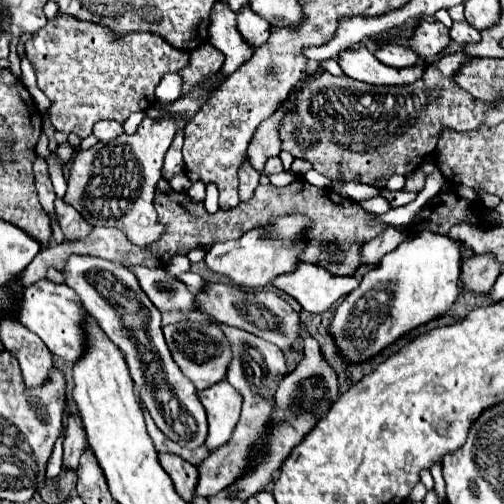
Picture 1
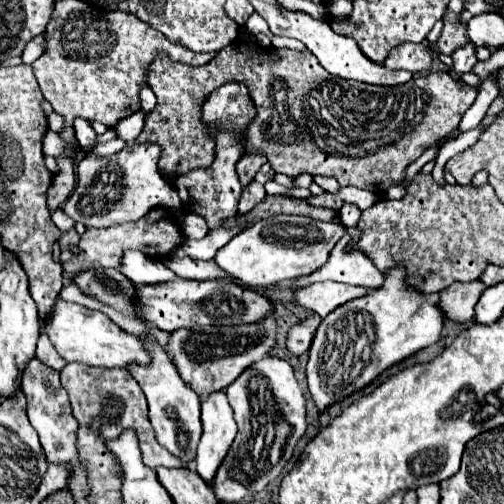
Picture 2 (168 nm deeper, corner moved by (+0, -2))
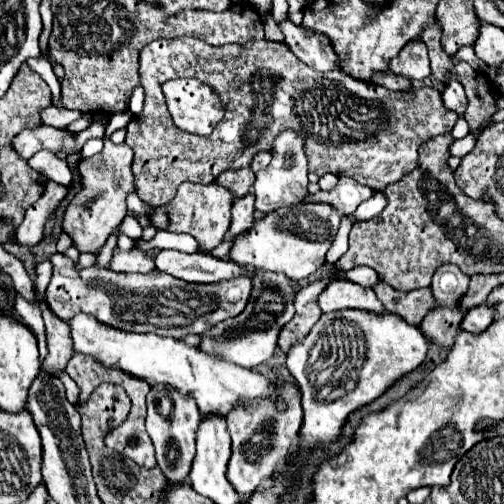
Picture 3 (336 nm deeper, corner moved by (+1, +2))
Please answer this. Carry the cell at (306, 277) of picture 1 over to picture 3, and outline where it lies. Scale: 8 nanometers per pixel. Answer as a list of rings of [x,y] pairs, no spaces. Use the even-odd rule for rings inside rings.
[[[334,280],[326,286],[320,294],[318,304],[322,312],[336,312],[336,310],[366,310],[372,314],[384,314],[386,308],[376,298],[372,288],[364,288],[350,280]]]

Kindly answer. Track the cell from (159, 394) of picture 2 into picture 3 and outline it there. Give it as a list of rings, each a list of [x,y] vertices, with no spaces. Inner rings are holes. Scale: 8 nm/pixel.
[[[168,388],[168,392],[174,392],[170,416],[162,416],[158,412],[156,398],[150,398],[148,400],[146,430],[148,430],[150,438],[152,438],[152,444],[154,444],[154,450],[156,450],[156,462],[160,466],[160,470],[164,472],[166,480],[170,484],[180,484],[180,482],[184,482],[188,478],[188,472],[190,472],[190,464],[192,464],[192,458],[194,458],[196,430],[198,430],[198,424],[202,422],[202,414],[198,412],[198,406],[196,406],[196,402],[192,398],[184,398],[172,388]]]

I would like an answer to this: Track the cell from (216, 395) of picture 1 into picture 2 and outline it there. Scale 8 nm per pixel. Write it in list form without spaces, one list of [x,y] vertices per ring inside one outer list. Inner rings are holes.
[[[213,392],[201,404],[201,420],[203,420],[203,434],[197,448],[197,474],[211,484],[219,464],[223,462],[229,446],[235,440],[237,424],[233,420],[231,404],[225,392]]]

